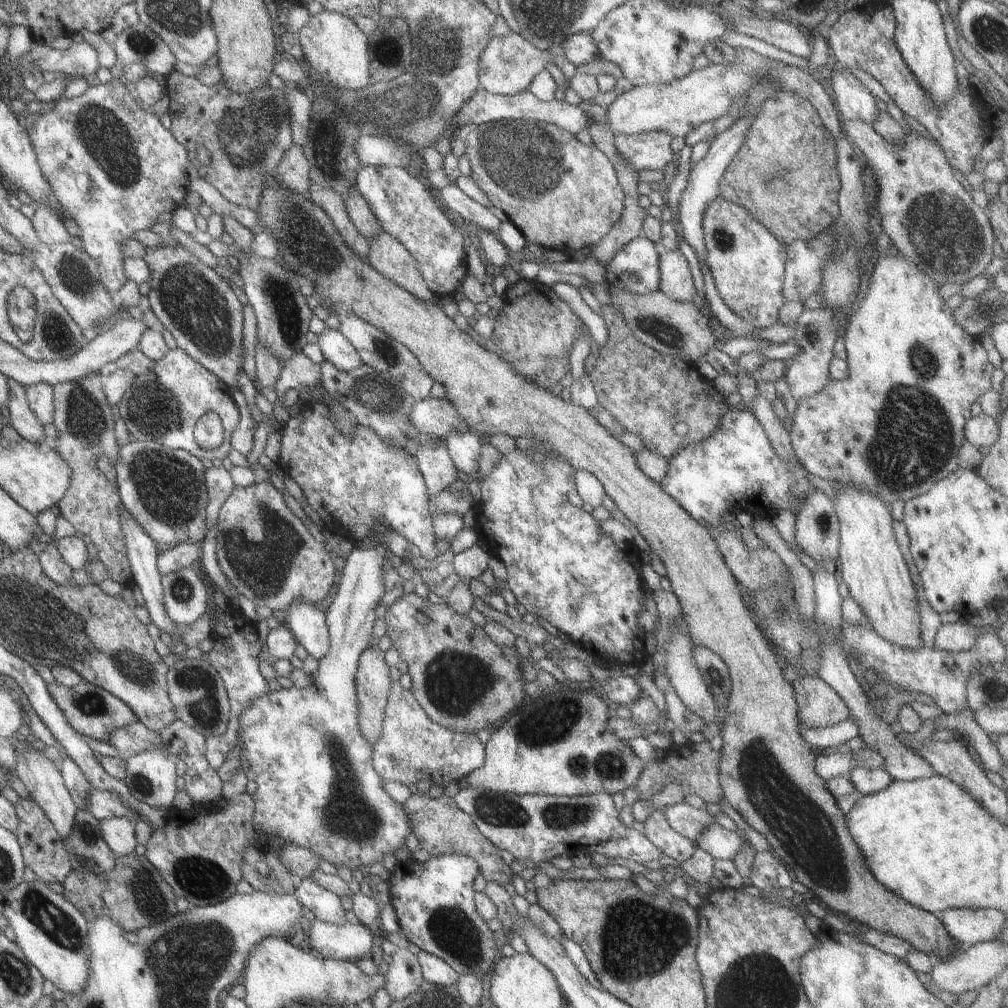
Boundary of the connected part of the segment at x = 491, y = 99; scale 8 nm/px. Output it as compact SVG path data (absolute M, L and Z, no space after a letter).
M478 89L460 110L457 110L455 114L454 127L459 127L463 131L466 131L478 124L485 124L491 121L501 120L525 120L525 121L541 121L547 124L555 124L555 126L561 128L561 130L567 130L572 135L586 130L590 125L591 118L589 114L579 108L578 105L570 105L562 100L555 98L549 101L537 100L533 94L527 90L523 92L517 92L517 94L503 95L503 94L491 94L485 92L485 90Z

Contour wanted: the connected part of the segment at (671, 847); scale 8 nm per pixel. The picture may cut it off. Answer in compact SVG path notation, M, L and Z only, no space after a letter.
M657 810L651 812L642 824L642 835L655 848L659 848L663 852L663 855L681 862L682 860L687 860L693 854L696 843L671 830L671 826L667 824L662 811Z

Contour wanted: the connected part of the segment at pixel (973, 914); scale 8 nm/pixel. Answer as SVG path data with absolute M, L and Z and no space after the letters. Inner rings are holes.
M945 908L935 915L953 940L968 946L993 939L1007 924L1007 914L993 909Z

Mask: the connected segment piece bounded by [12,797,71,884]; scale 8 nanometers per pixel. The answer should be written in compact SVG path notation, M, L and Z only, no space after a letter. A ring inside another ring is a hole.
M20 797L12 806L15 810L15 816L17 816L17 828L12 833L17 838L25 866L35 874L37 879L46 884L53 884L53 882L62 884L63 880L67 878L71 866L67 857L67 850L57 836L57 832L53 830L51 822L45 818L45 814L35 801Z

